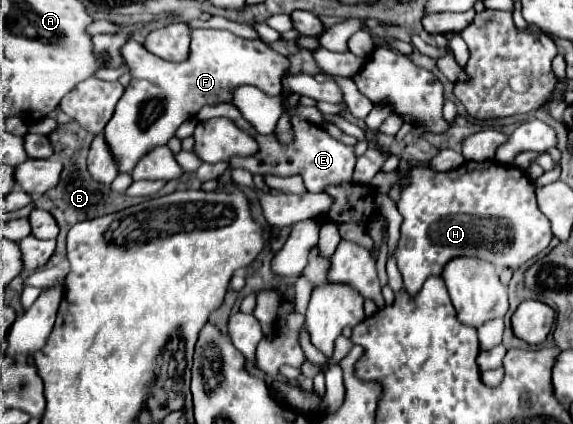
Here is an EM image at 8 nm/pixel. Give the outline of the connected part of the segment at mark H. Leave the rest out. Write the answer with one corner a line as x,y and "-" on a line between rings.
466,161
462,167
446,173
432,171
424,165
414,167
410,173
410,185
402,191
402,199
398,201
398,211
402,213
404,223
396,261
400,263
404,287
412,297
422,289
430,275
440,277
444,265
454,257
478,257
496,267
518,269
542,253
552,241
550,221
536,205
536,187
530,177
518,167
502,167
496,161

